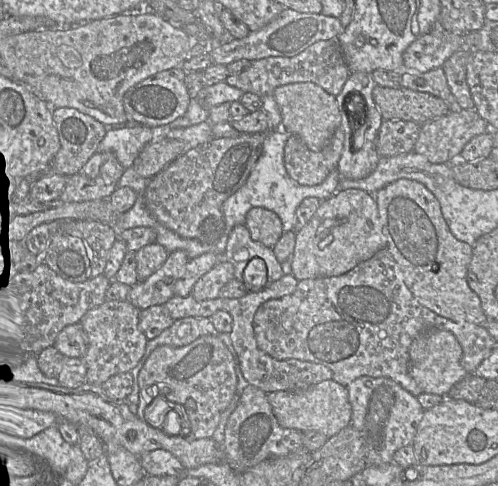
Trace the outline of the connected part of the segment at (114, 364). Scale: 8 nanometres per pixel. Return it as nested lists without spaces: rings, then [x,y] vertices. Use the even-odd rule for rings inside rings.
[[[105,300],[101,305],[87,311],[80,319],[86,337],[86,352],[81,357],[83,359],[86,375],[85,383],[100,386],[110,376],[130,372],[142,358],[148,339],[138,327],[140,310],[129,301]]]

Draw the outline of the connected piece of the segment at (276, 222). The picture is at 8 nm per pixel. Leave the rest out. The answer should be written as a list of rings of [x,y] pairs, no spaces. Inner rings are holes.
[[[254,207],[248,211],[245,224],[251,238],[270,249],[274,248],[284,233],[278,215],[261,207]]]

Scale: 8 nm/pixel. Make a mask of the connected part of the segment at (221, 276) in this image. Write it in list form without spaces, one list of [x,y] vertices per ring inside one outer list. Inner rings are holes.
[[[225,257],[193,287],[190,295],[198,301],[219,298],[221,289],[234,278],[234,267]]]

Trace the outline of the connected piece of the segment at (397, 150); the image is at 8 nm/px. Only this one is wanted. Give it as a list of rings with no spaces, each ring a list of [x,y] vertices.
[[[401,119],[383,120],[376,138],[376,151],[380,157],[406,154],[414,149],[421,125]]]

